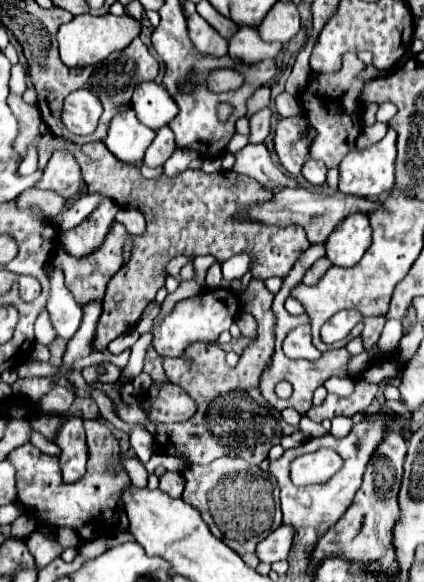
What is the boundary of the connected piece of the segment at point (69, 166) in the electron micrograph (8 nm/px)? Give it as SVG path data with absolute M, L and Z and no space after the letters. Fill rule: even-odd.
M55 151L53 157L49 159L43 179L39 181L37 187L41 189L53 189L61 193L61 197L69 199L79 193L83 179L79 171L79 163L75 163L75 157L67 151Z

